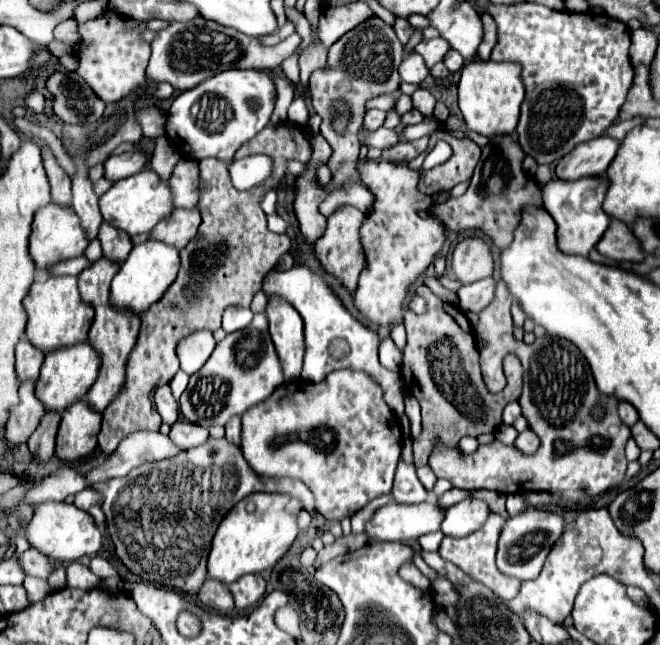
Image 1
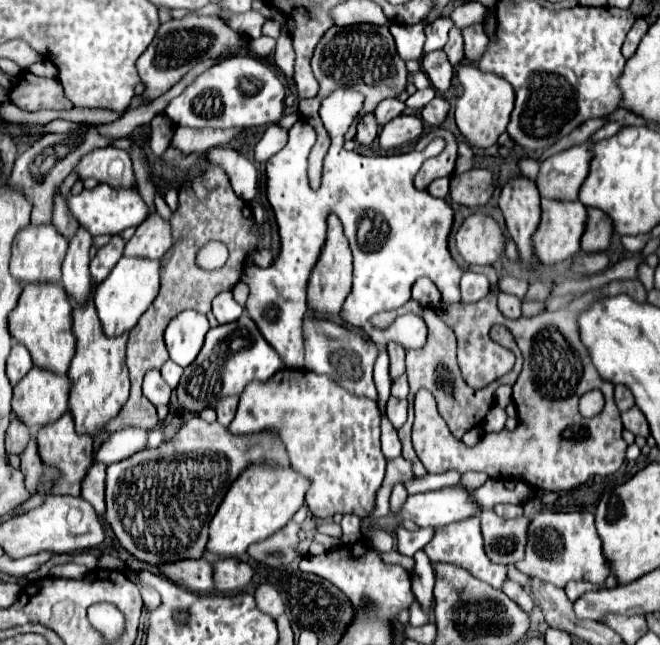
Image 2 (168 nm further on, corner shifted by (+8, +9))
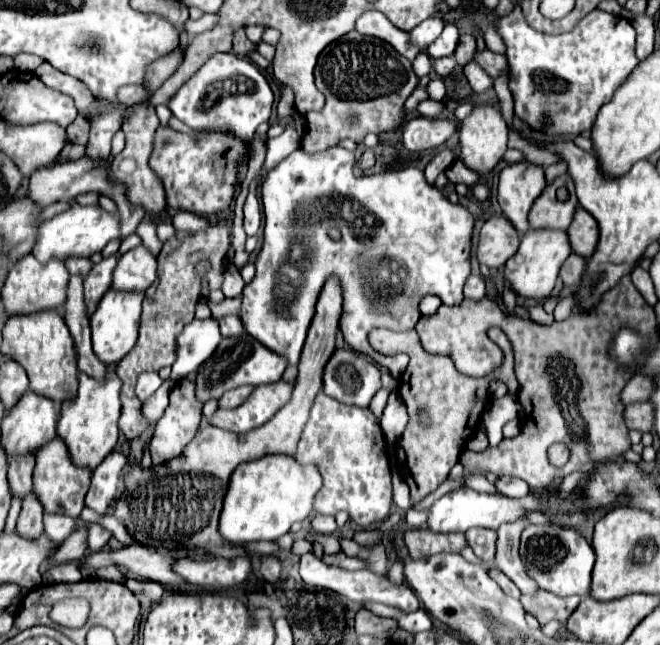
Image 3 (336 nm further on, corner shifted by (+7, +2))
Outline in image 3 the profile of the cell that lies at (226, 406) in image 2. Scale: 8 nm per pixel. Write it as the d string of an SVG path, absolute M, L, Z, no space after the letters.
M239 386L237 390L229 390L225 392L221 398L219 398L219 406L221 408L235 408L235 406L241 406L247 396L253 392L255 386Z

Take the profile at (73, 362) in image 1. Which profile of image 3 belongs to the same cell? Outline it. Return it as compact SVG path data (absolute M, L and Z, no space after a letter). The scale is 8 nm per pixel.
M27 390L21 396L21 400L5 414L5 422L1 422L1 446L7 454L7 458L35 454L37 448L51 442L51 438L57 436L57 432L55 432L57 418L59 418L59 408L53 400L43 398L43 396Z

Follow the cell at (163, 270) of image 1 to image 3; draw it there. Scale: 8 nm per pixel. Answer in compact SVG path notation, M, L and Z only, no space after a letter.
M109 290L101 298L97 310L93 312L93 316L91 316L93 352L107 366L119 362L135 346L137 330L139 330L139 316L141 316L141 304L143 304L143 292L117 292L117 290Z

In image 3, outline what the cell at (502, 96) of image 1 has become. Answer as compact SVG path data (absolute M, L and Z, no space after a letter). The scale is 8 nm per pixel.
M475 106L459 130L459 160L479 176L491 172L507 150L507 124L499 110Z

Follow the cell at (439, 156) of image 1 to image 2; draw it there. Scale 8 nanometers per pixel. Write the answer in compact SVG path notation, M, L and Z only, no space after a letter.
M299 119L288 131L286 147L268 159L266 163L268 189L266 191L268 191L268 201L274 209L274 215L280 227L282 249L280 249L280 257L268 269L250 265L248 269L244 269L244 275L242 275L242 281L250 287L250 297L246 301L248 315L256 321L264 339L276 349L282 363L294 369L300 369L304 365L302 317L308 309L306 307L306 283L308 283L310 269L314 267L316 257L320 255L320 247L326 239L326 217L330 213L336 213L342 225L346 225L346 237L350 241L350 249L354 258L352 288L340 312L341 318L354 327L362 327L376 345L382 345L382 331L370 323L370 317L404 305L418 277L426 275L436 283L436 287L442 293L442 303L460 301L458 283L462 277L462 269L452 261L448 253L448 233L452 227L454 211L450 203L446 203L444 199L432 197L428 191L418 191L412 183L424 159L434 157L444 149L444 139L436 137L432 143L428 143L426 151L410 151L410 153L390 155L390 157L382 157L382 155L366 157L354 151L346 151L342 143L342 135L334 135L330 138L332 145L324 157L324 169L322 169L322 179L320 179L318 189L312 189L310 179L308 179L308 155L316 141L316 132L308 122Z

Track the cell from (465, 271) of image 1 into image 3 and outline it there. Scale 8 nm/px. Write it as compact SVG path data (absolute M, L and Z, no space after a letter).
M493 216L481 228L477 260L489 268L501 268L517 252L519 242L521 236L513 224L505 216Z

